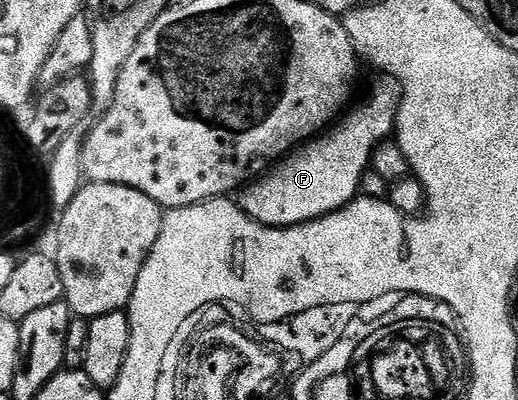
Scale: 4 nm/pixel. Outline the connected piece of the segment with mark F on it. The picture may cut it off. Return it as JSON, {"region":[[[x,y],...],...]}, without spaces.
{"region":[[[385,82],[389,83],[379,84],[369,100],[357,108],[354,106],[340,120],[341,124],[330,126],[320,138],[308,140],[280,160],[260,181],[248,184],[239,199],[242,209],[265,227],[297,227],[312,219],[322,219],[358,198],[361,174],[370,170],[373,150],[395,131],[399,87],[396,82]]]}

